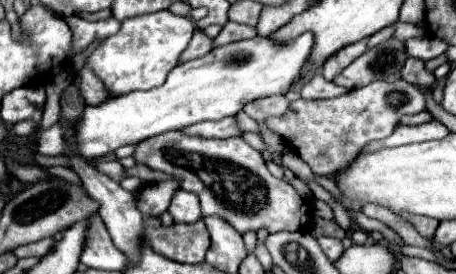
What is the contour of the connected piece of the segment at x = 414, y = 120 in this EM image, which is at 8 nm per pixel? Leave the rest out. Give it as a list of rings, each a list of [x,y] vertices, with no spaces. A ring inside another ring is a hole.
[[[426,109],[416,115],[406,115],[402,118],[402,124],[420,125],[433,119],[432,114]]]

